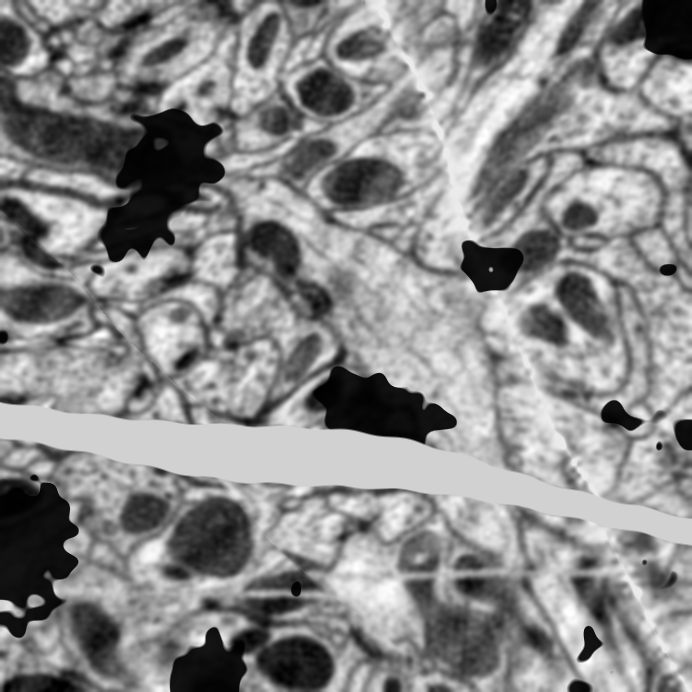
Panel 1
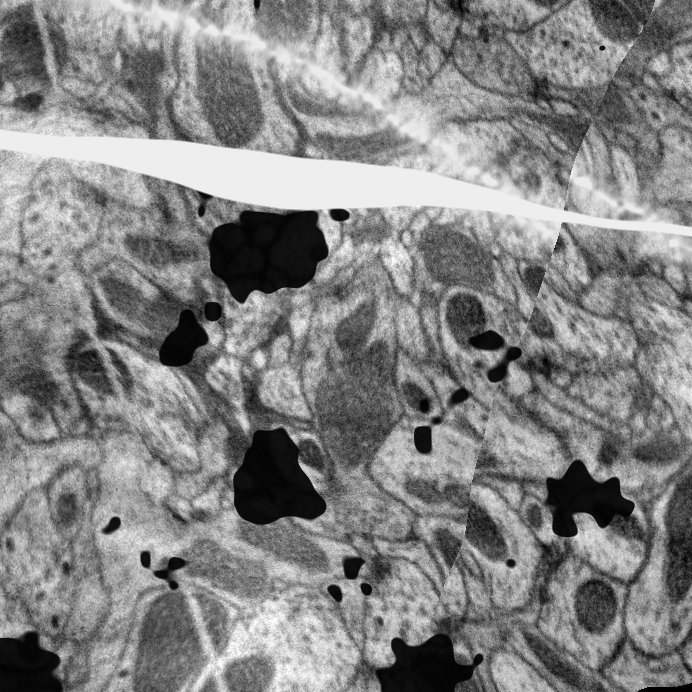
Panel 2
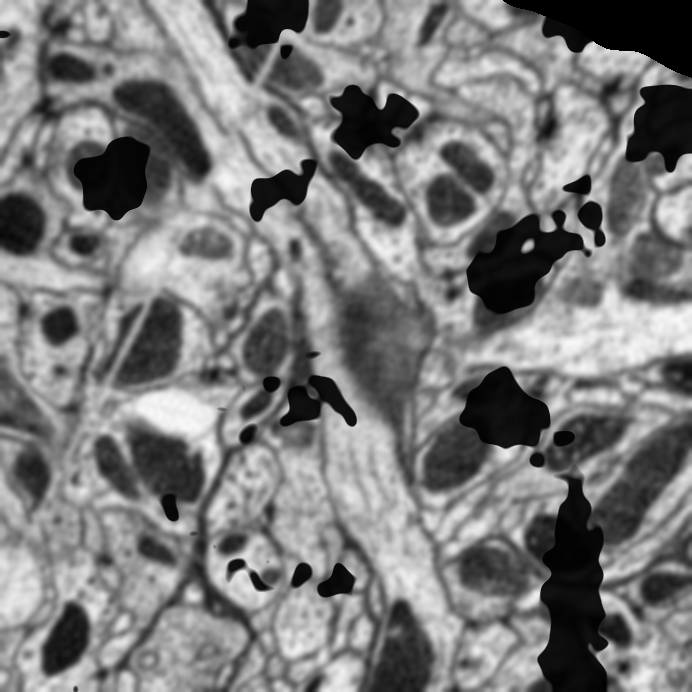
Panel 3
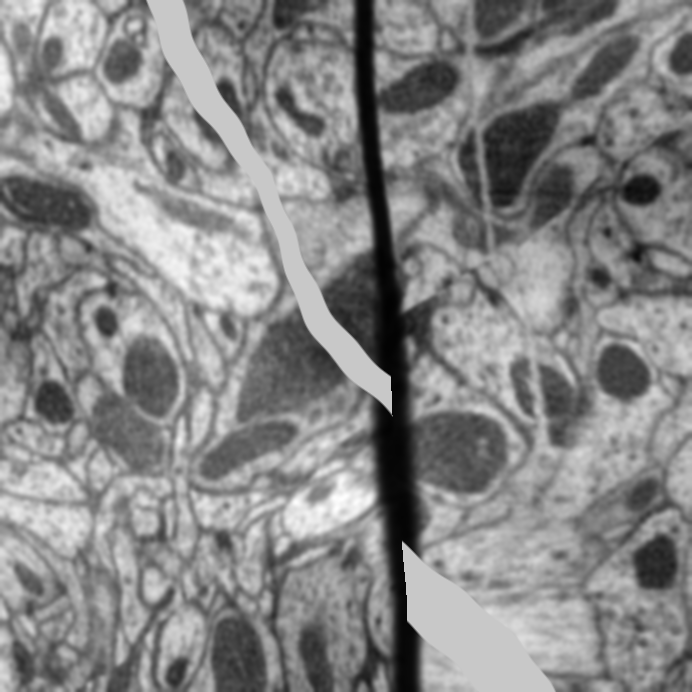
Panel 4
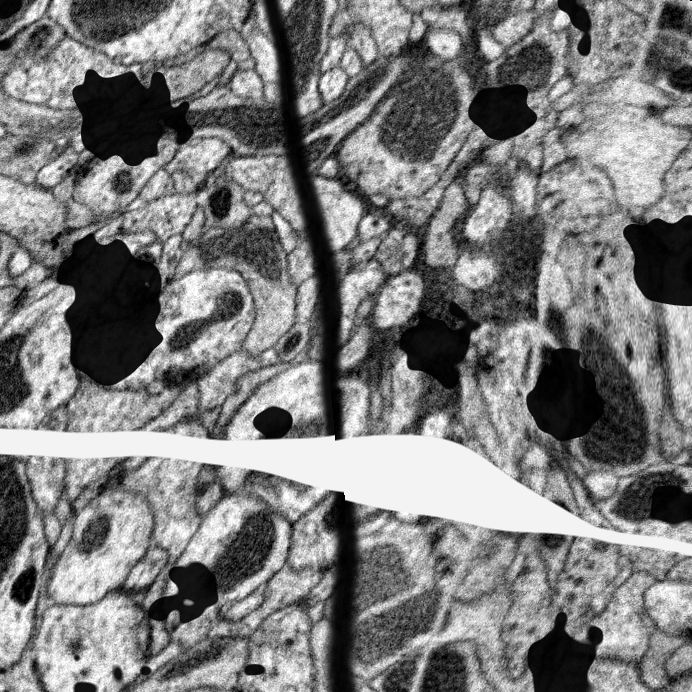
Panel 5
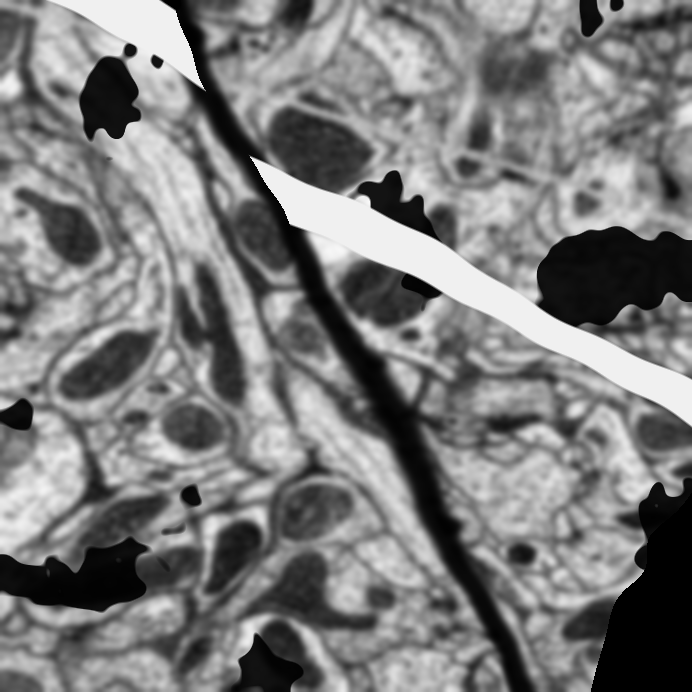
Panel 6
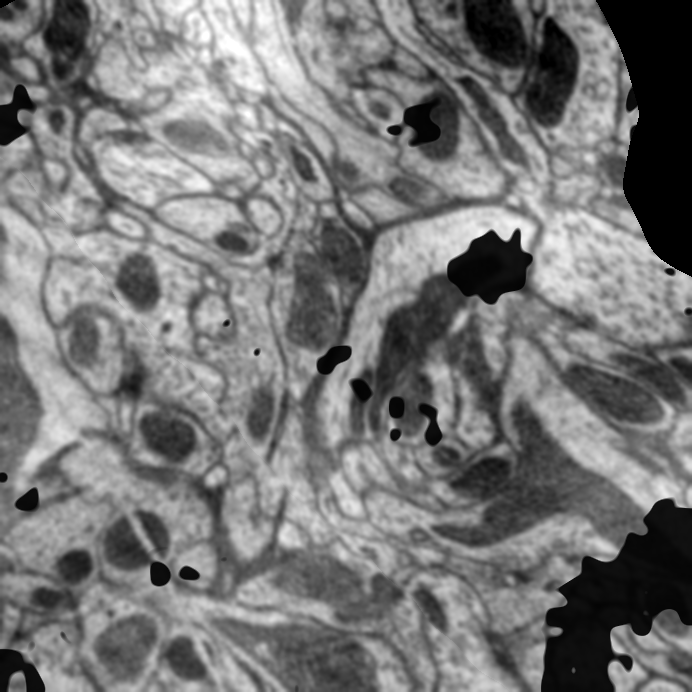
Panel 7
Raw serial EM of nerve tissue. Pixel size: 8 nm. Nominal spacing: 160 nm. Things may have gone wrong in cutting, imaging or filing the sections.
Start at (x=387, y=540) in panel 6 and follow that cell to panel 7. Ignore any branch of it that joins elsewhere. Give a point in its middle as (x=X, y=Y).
(x=386, y=117)

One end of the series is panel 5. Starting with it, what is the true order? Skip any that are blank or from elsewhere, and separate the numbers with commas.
5, 2, 4, 1, 3, 6, 7

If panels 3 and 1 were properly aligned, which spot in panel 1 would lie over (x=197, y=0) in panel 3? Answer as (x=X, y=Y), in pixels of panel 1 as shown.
(x=631, y=652)

